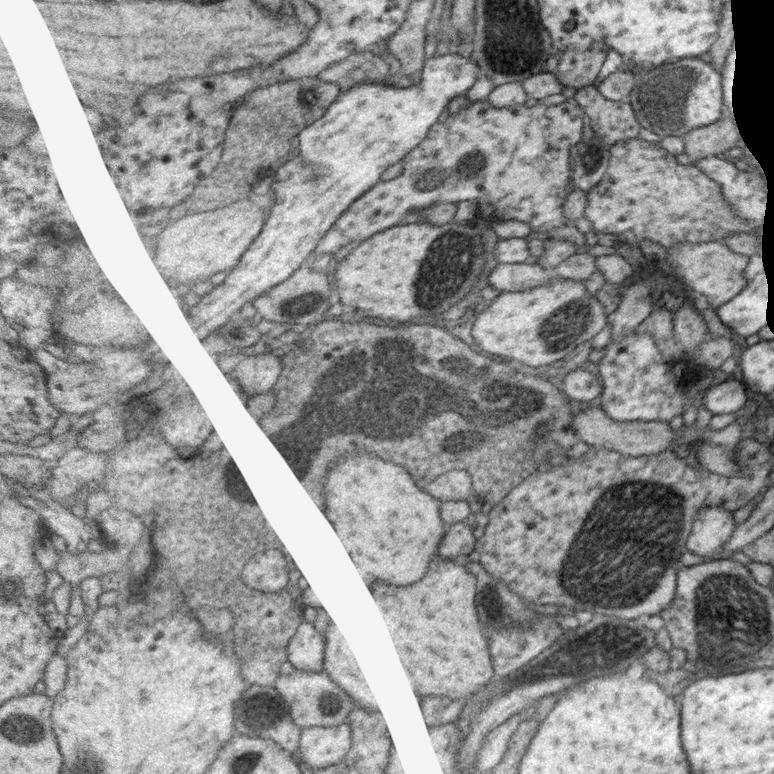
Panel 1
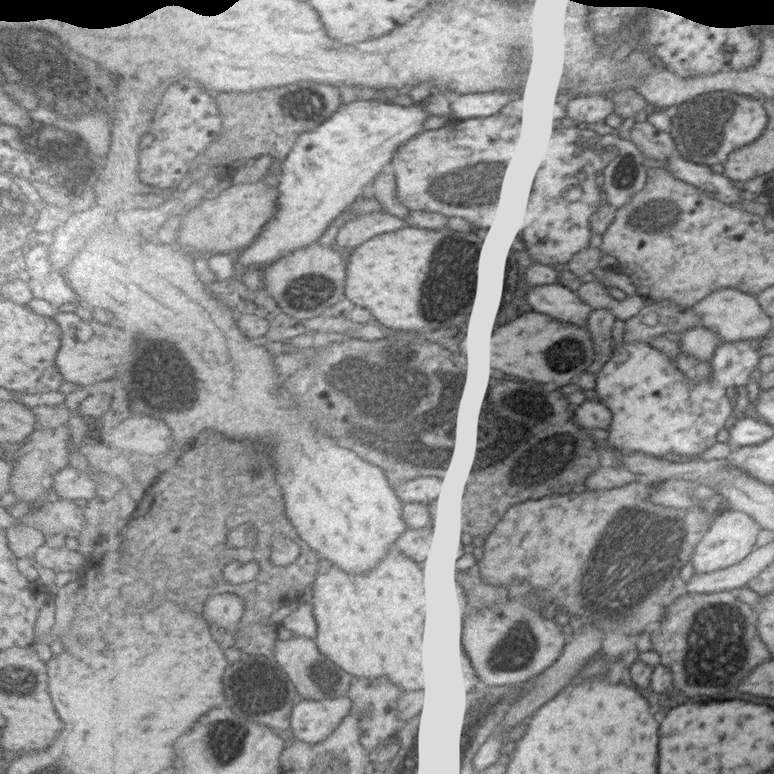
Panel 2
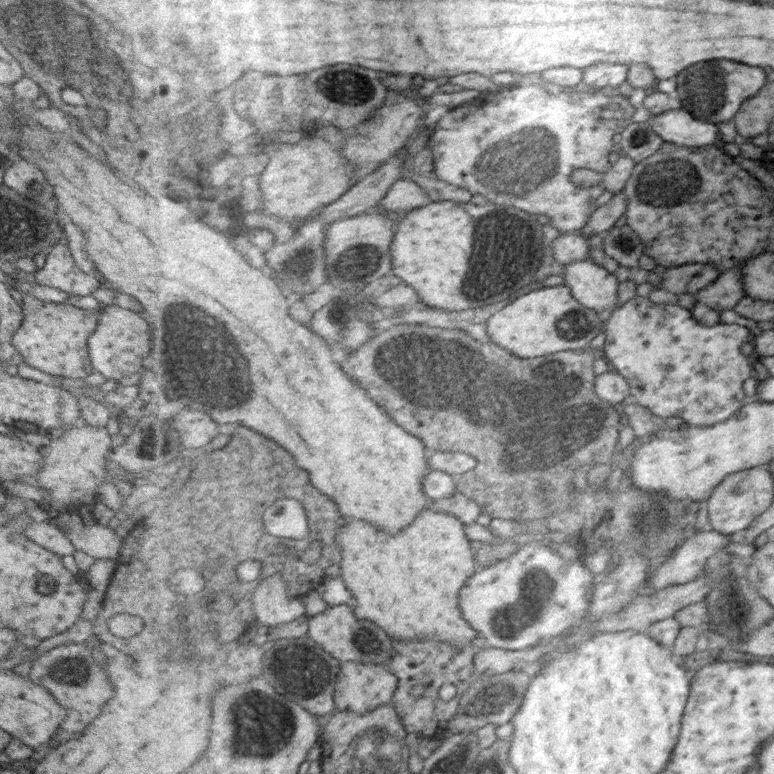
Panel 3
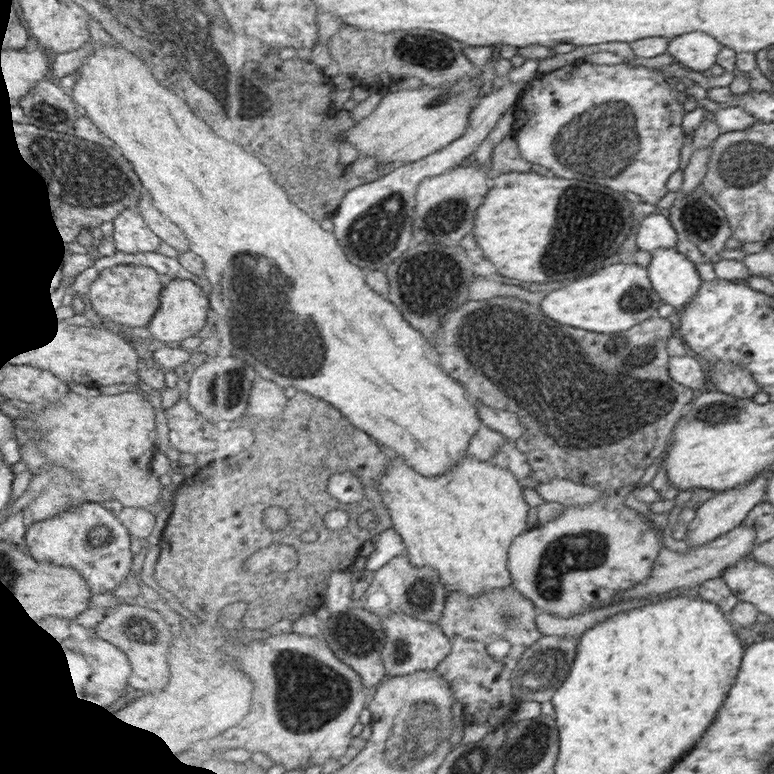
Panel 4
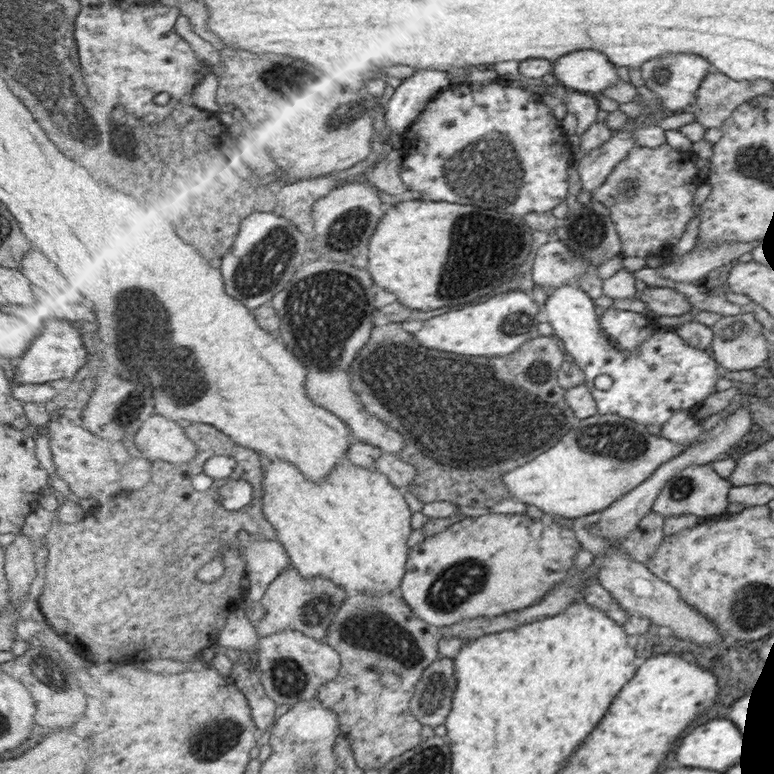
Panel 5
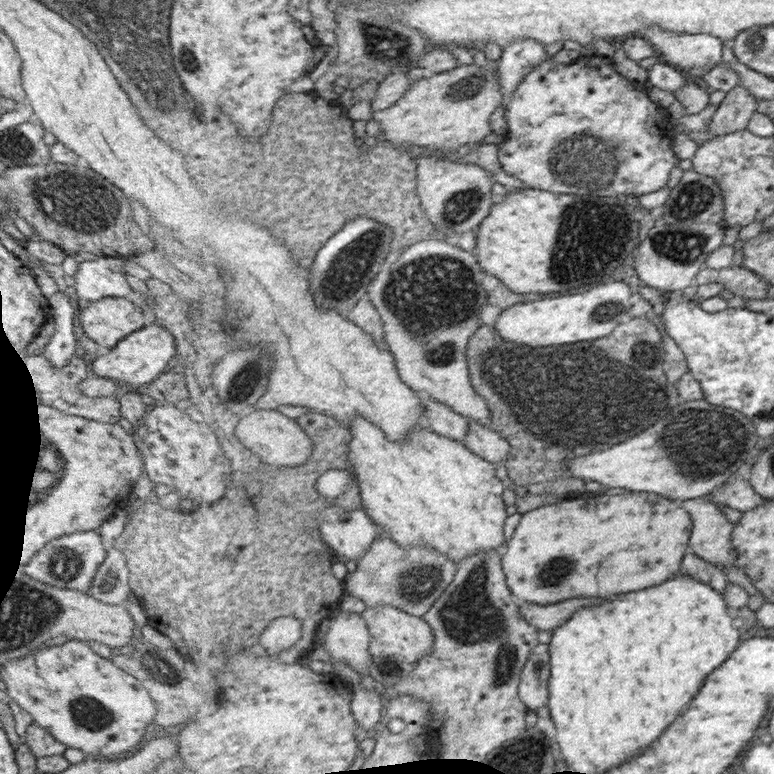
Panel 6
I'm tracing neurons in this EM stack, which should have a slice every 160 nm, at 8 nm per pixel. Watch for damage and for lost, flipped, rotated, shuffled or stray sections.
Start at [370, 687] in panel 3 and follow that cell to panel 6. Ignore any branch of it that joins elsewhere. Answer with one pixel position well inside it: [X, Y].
[398, 641]

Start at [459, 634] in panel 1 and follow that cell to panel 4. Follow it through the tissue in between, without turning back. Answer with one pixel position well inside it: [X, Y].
[463, 524]

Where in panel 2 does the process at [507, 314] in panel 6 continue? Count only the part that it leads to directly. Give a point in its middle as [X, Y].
[534, 347]

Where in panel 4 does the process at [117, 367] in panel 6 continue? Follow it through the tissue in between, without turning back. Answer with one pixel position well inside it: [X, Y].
[183, 309]

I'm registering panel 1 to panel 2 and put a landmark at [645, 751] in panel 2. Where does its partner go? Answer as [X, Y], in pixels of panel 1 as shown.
[668, 723]

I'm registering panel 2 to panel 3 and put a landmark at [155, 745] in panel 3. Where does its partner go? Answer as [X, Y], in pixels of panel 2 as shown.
[111, 760]

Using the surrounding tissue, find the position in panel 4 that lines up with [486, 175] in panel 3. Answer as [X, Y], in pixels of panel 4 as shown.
[559, 148]

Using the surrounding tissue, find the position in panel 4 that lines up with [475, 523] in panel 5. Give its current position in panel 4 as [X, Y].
[587, 498]

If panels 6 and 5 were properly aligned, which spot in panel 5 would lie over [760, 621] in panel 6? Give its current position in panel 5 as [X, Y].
[660, 637]

